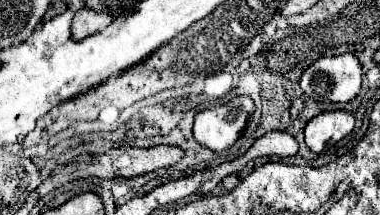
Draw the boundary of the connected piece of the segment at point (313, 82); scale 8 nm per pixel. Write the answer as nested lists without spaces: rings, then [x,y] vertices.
[[[353,53],[321,57],[305,69],[301,89],[319,103],[349,103],[361,91],[361,63]]]

